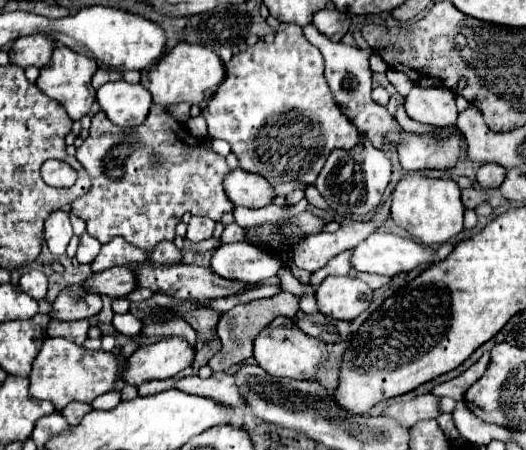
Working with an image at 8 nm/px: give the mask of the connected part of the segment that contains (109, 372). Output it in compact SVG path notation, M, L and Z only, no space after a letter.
M47 338L39 356L35 358L33 370L29 374L29 392L39 400L55 404L55 410L61 412L69 402L91 404L97 396L109 392L117 382L117 358L111 352L85 350L83 346L69 342L65 338Z

